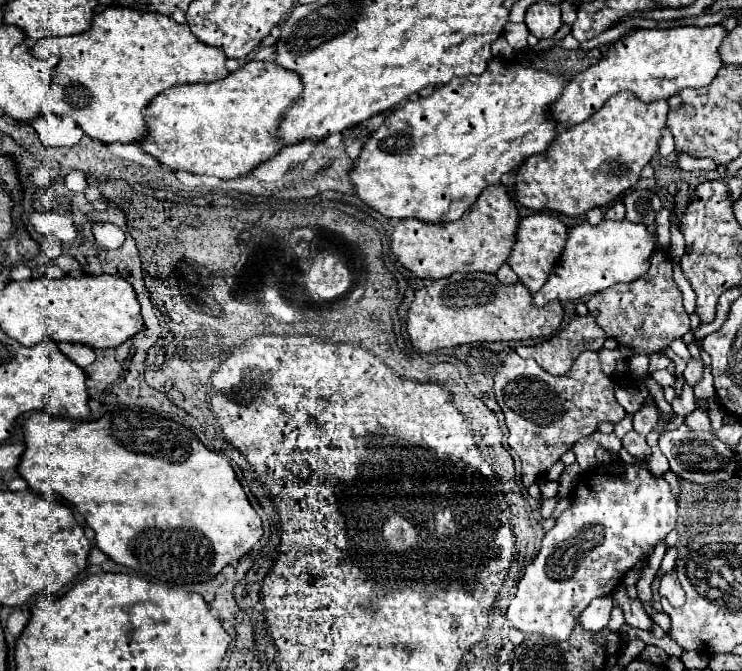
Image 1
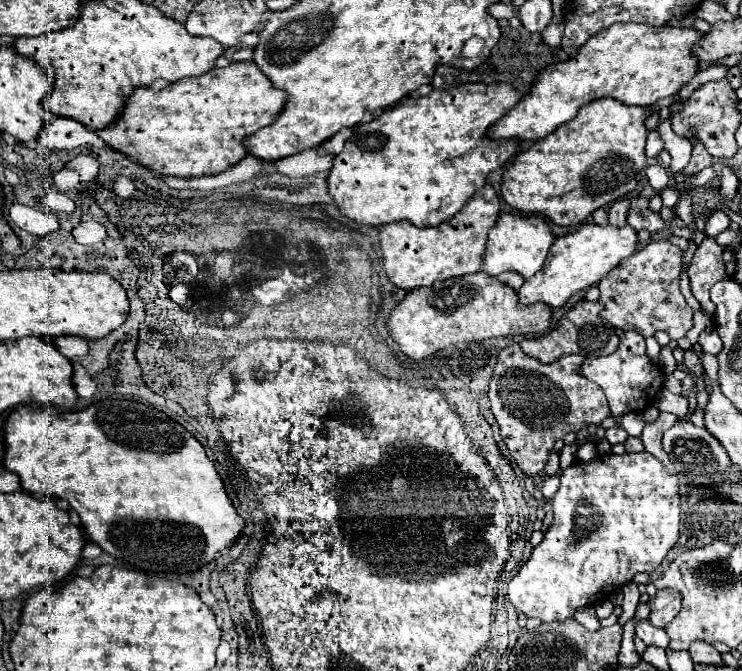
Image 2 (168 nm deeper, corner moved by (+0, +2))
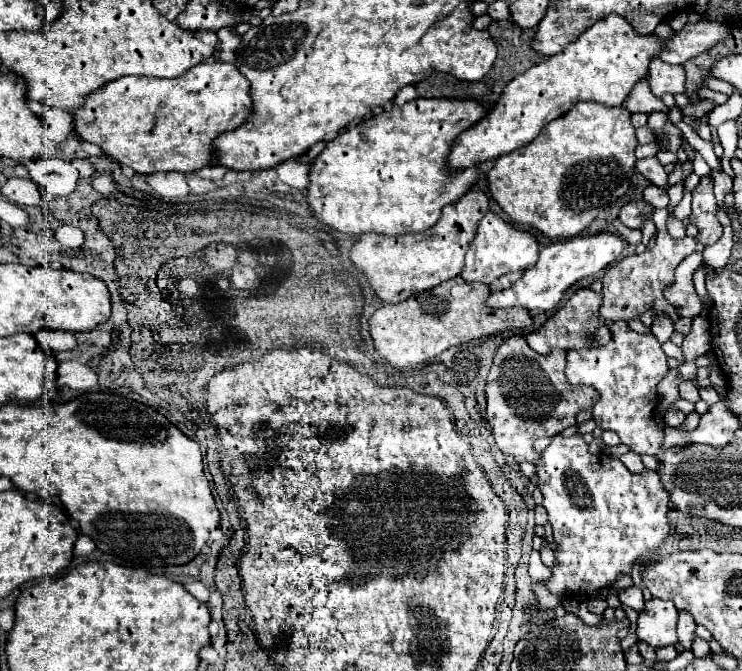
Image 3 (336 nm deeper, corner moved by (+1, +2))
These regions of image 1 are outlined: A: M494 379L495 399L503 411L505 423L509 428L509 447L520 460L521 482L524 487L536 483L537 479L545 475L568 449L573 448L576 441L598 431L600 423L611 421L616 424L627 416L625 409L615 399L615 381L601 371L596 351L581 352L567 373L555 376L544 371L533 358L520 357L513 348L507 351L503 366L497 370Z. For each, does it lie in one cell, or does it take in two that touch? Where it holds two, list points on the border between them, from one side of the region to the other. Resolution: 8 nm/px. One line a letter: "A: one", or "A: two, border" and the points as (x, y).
A: one

